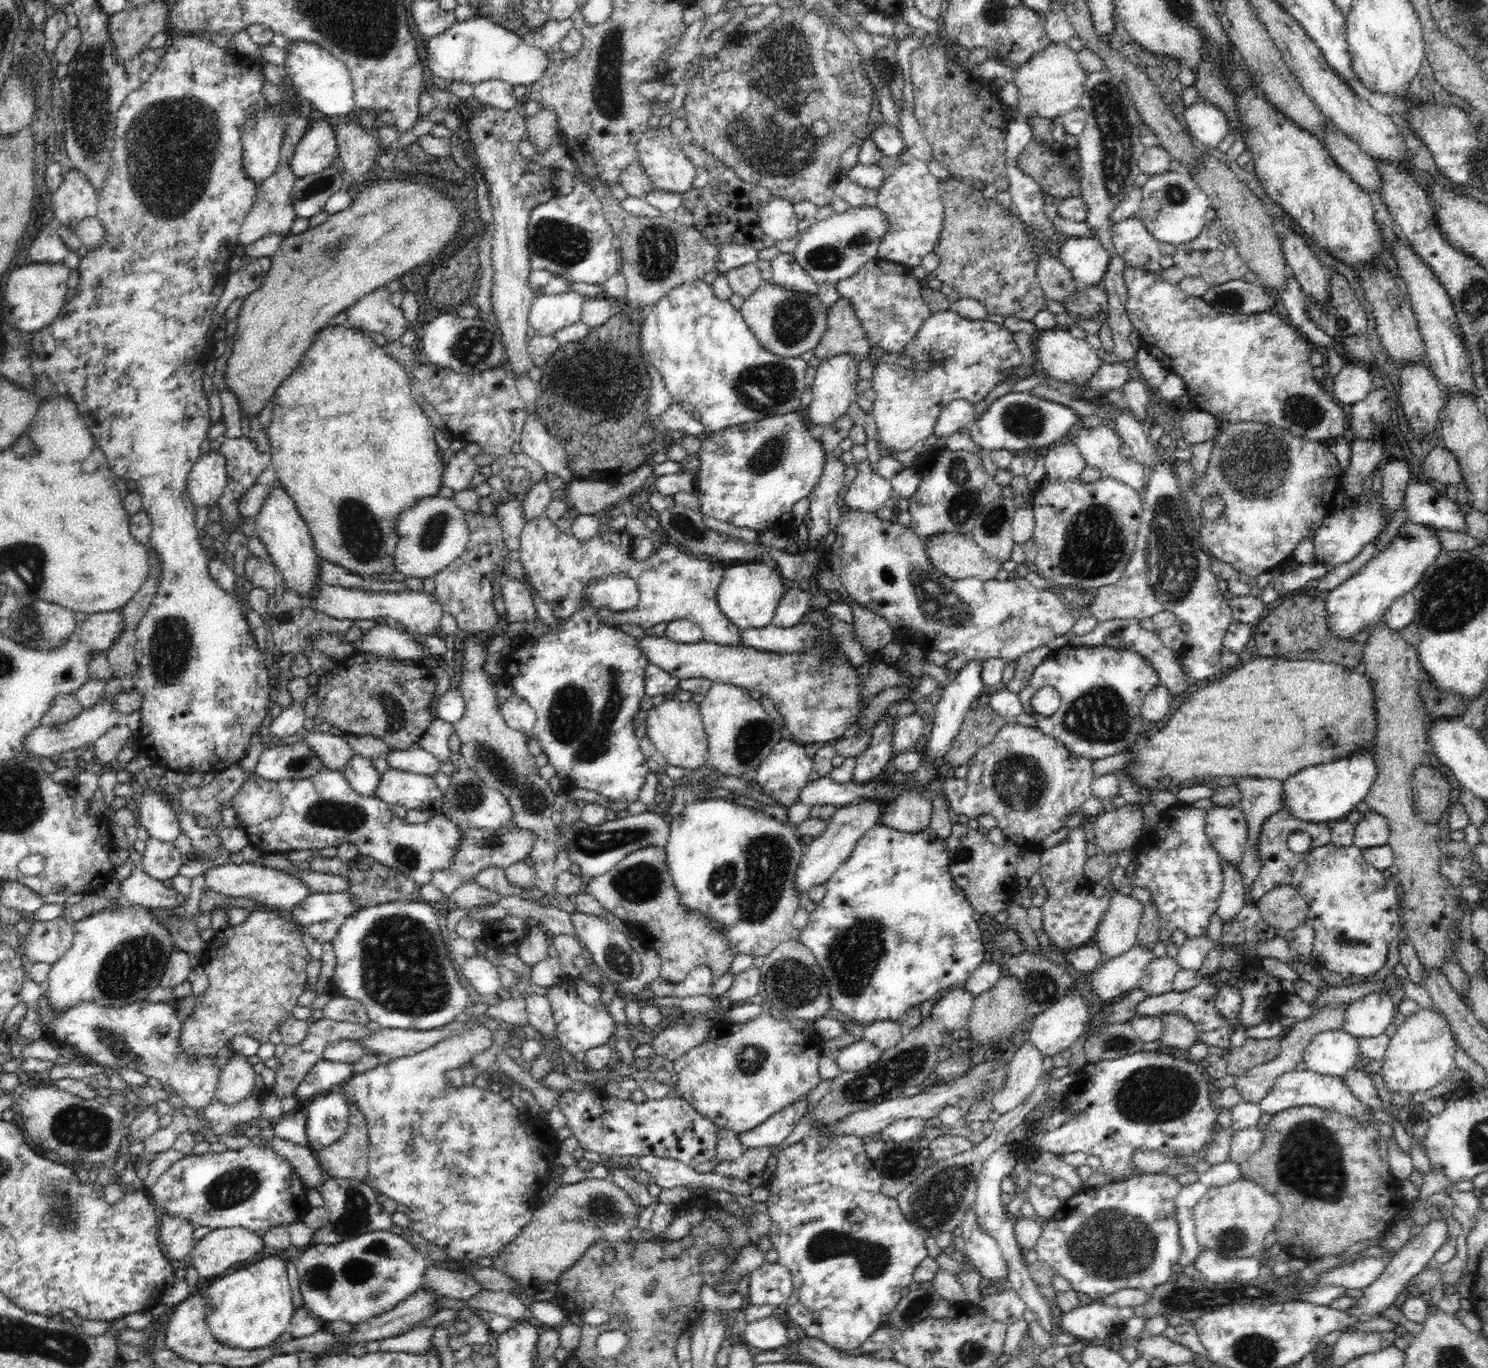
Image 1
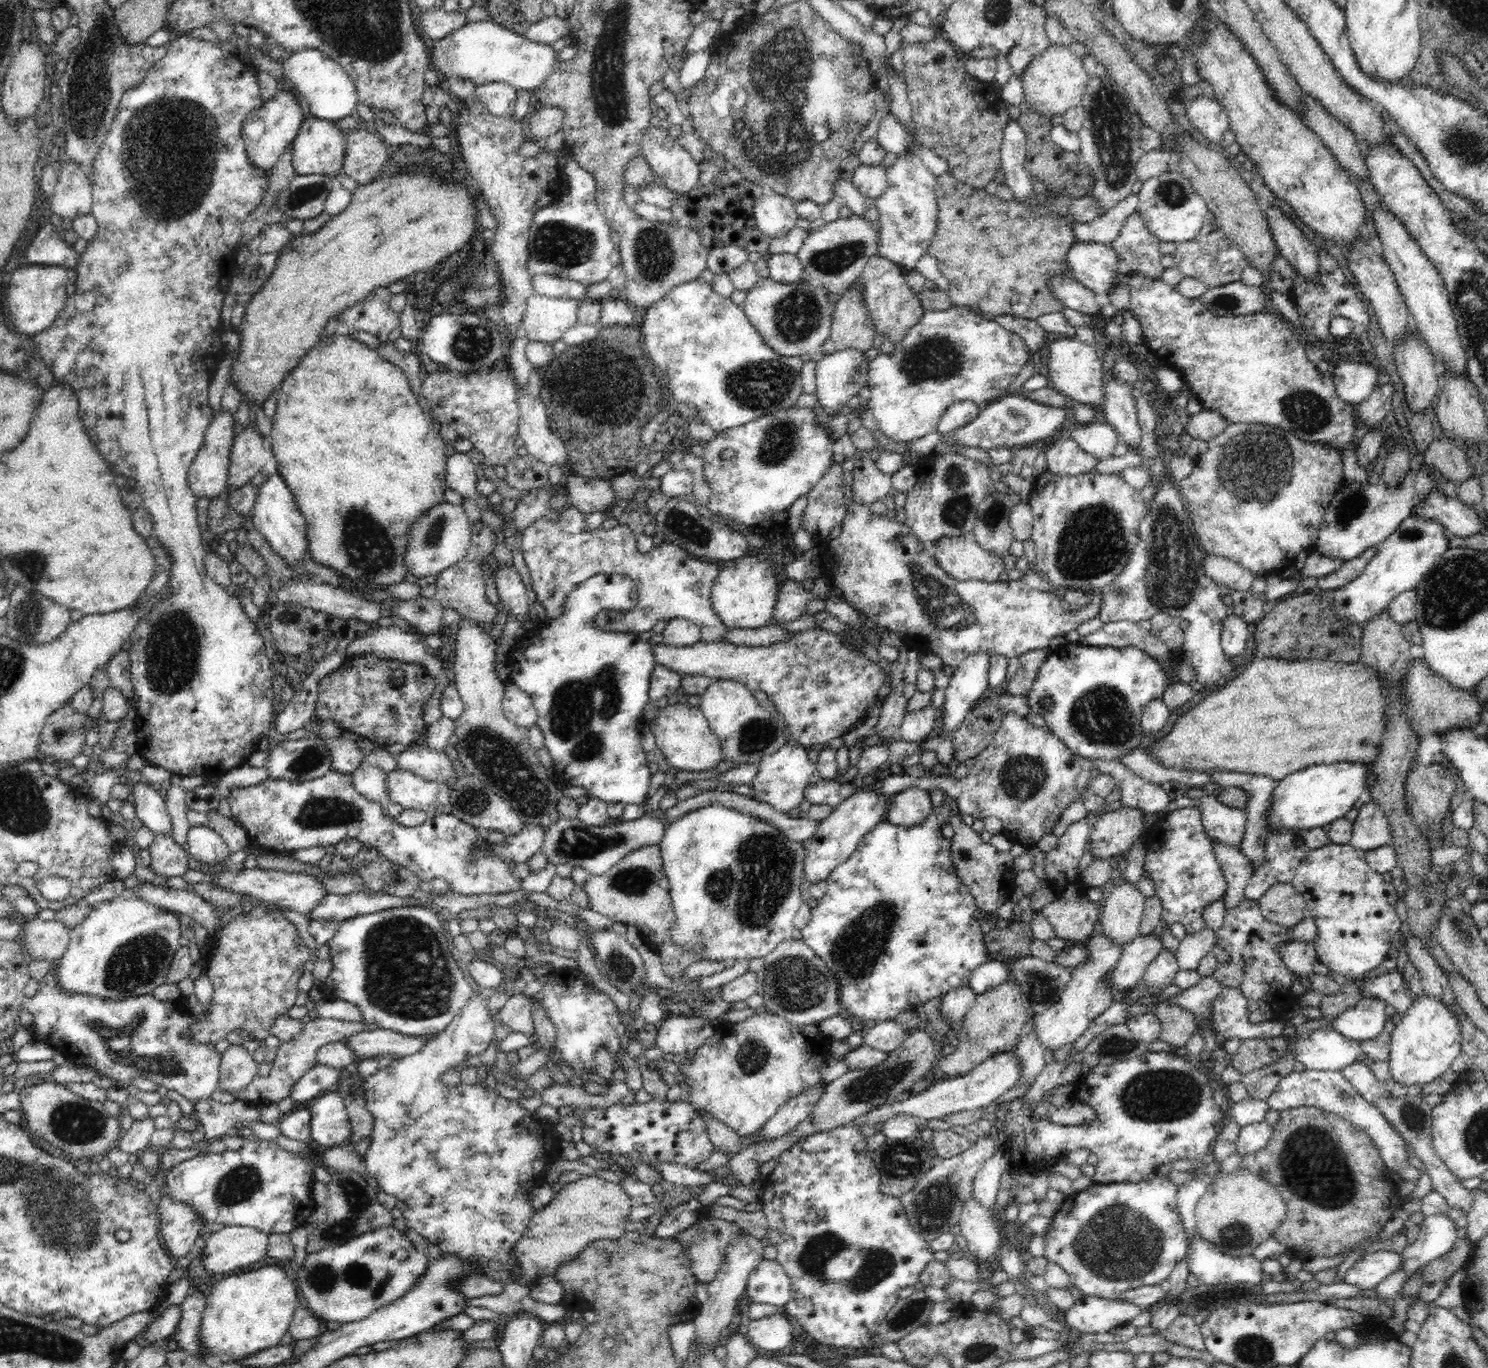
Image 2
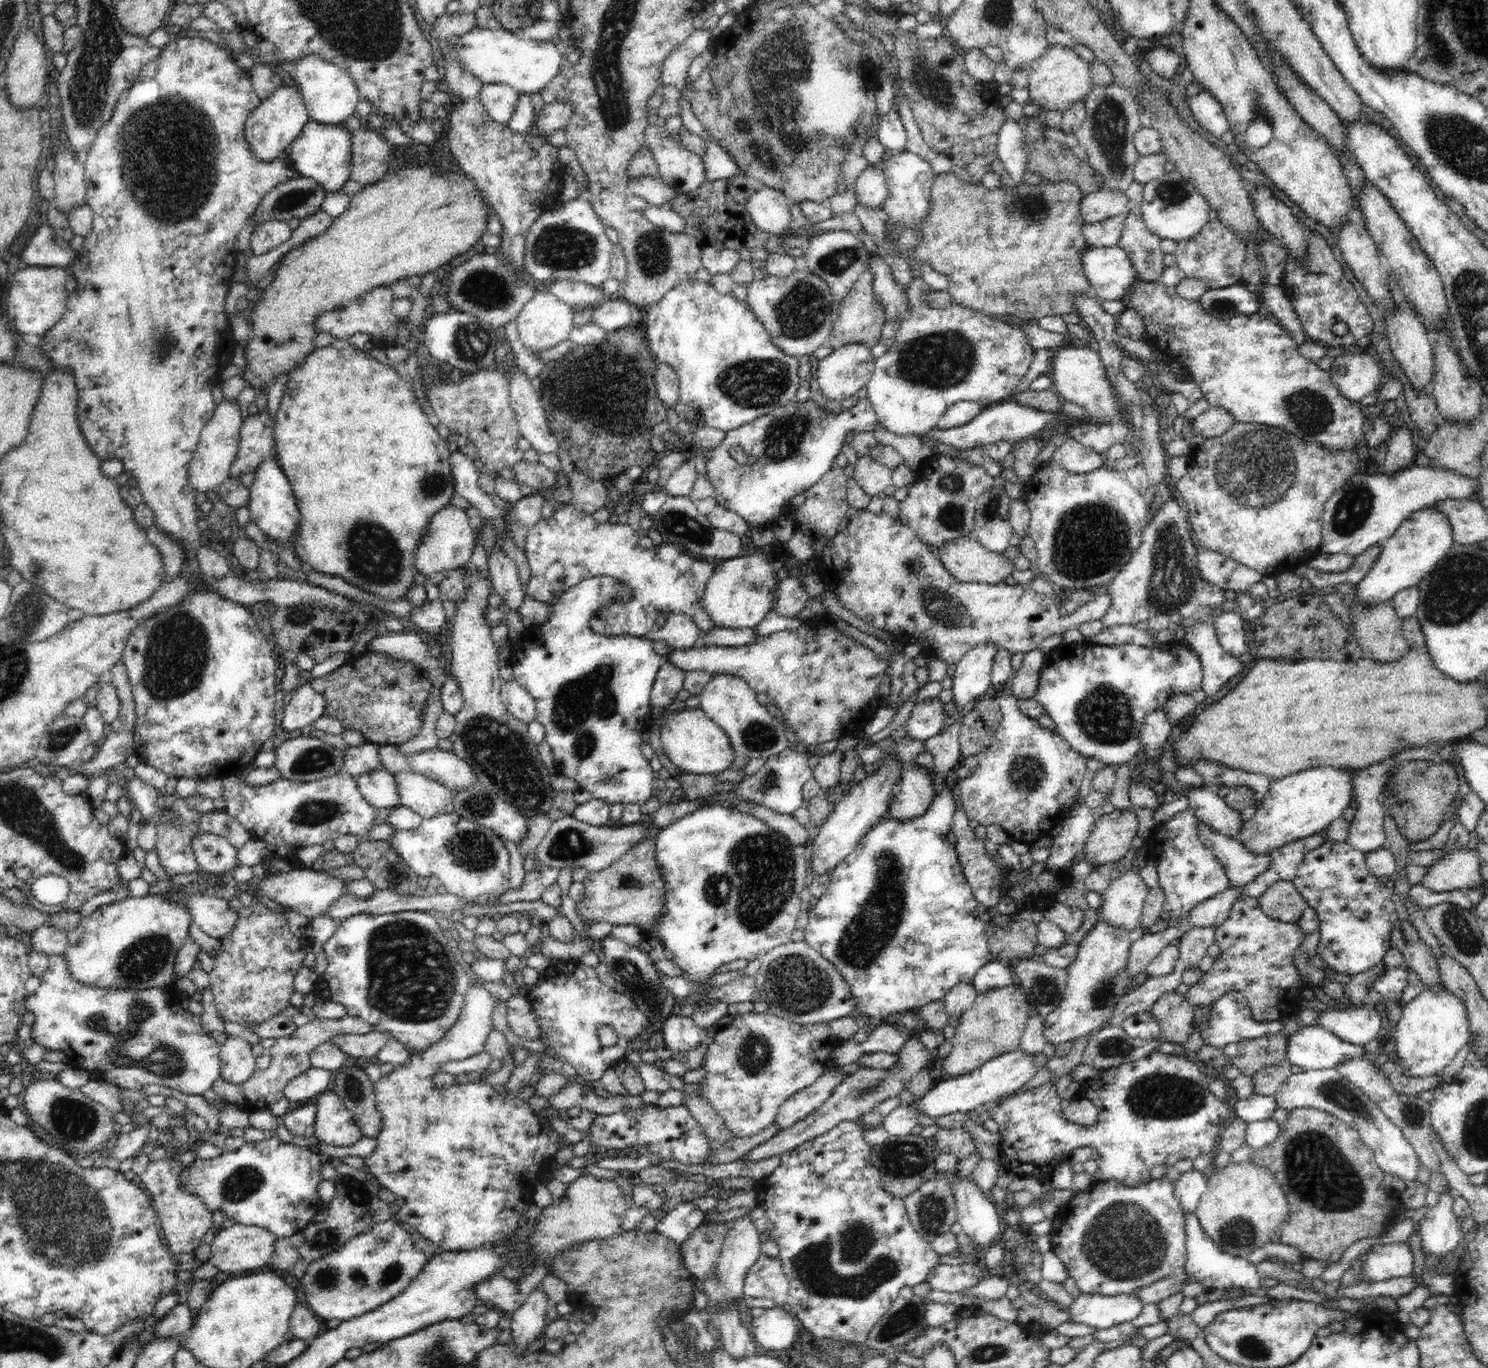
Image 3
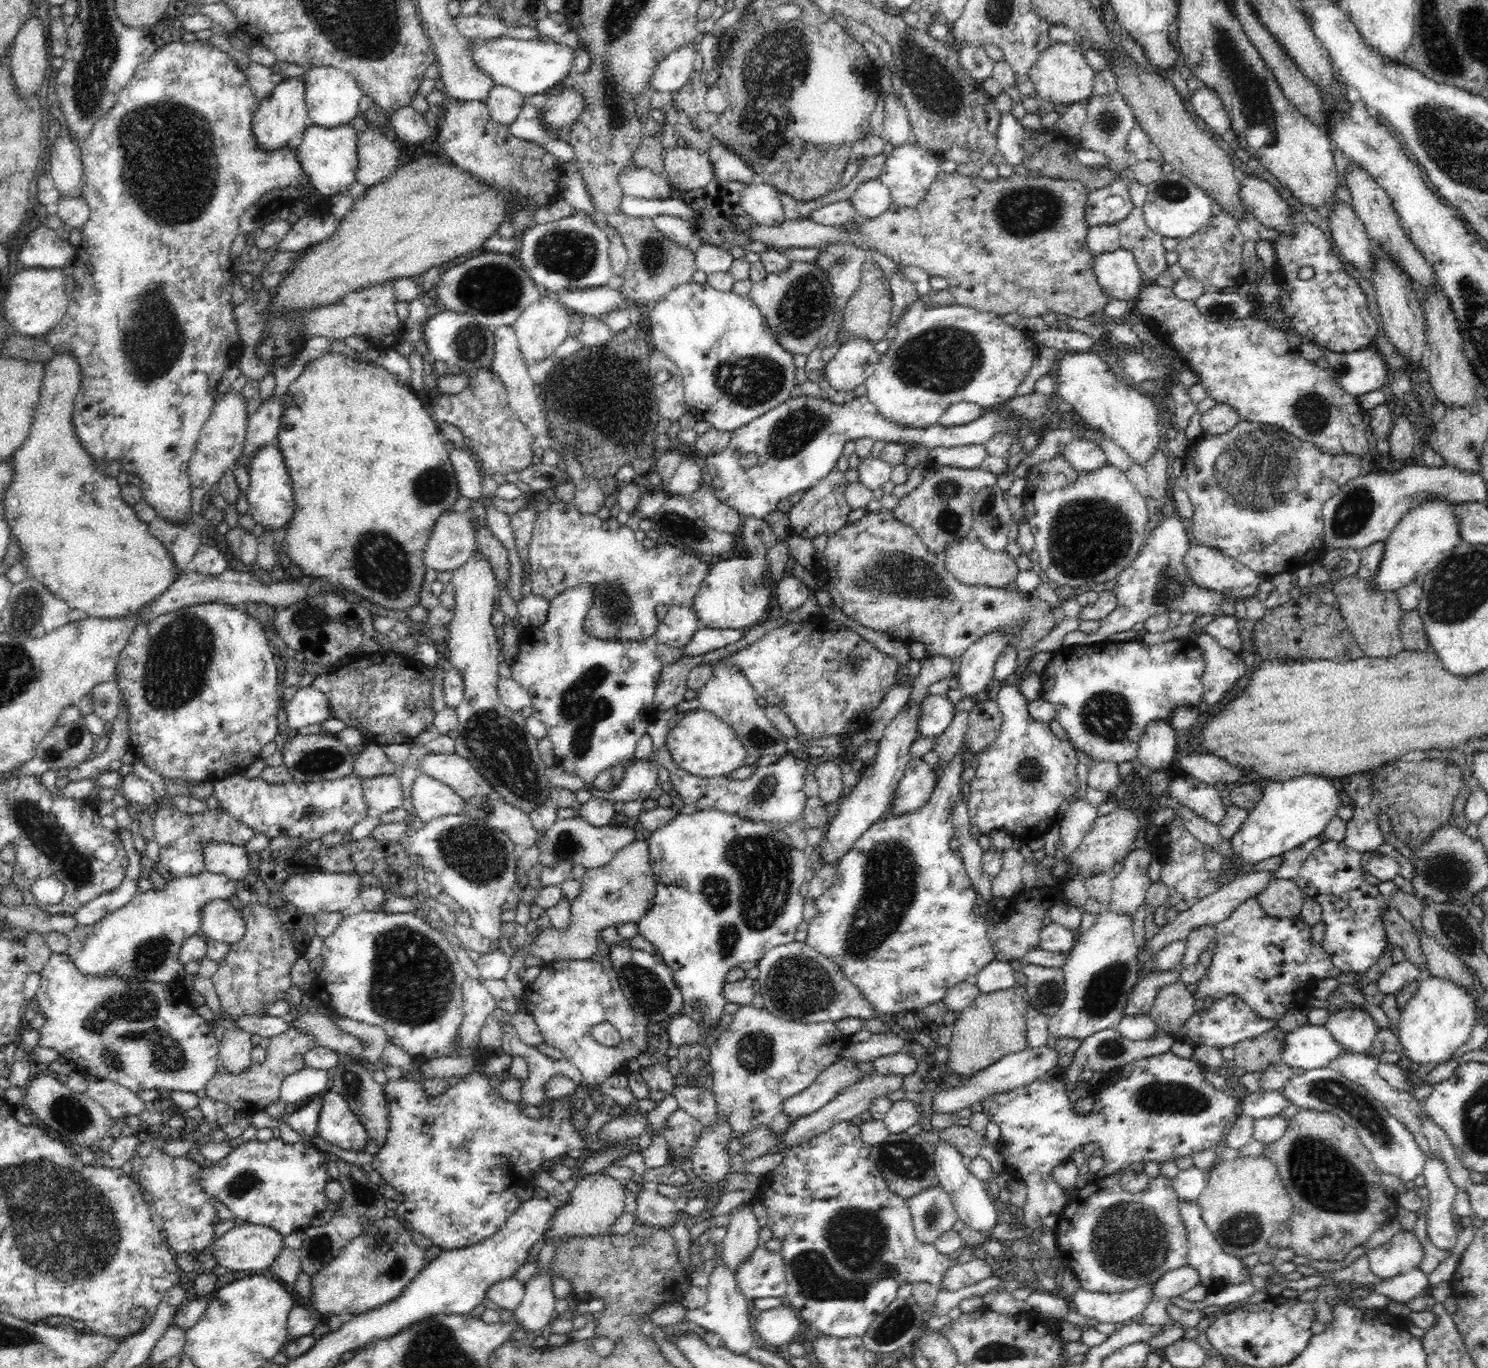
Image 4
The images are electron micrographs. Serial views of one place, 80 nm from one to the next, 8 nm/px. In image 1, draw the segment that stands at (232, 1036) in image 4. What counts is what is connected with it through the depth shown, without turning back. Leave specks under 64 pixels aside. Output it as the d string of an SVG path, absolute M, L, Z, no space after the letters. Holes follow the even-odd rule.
M231 1050L230 1058L220 1071L216 1087L215 1100L224 1104L238 1104L252 1094L254 1084L254 1067L244 1055Z

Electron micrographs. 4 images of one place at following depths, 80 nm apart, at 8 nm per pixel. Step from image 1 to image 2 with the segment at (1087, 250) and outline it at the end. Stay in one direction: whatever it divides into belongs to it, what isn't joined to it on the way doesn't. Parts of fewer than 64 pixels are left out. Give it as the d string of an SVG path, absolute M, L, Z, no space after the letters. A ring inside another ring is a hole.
M1094 242L1072 245L1067 259L1076 280L1096 294L1108 294L1123 268L1118 253L1110 245Z

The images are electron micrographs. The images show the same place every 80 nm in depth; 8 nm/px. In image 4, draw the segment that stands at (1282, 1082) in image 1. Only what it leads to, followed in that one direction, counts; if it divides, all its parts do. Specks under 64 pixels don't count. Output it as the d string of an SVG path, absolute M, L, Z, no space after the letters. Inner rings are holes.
M1329 1066L1306 1070L1304 1074L1292 1075L1282 1091L1296 1106L1331 1112L1353 1126L1359 1132L1364 1146L1371 1152L1375 1166L1383 1173L1396 1175L1403 1182L1414 1180L1423 1174L1426 1158L1405 1123L1400 1122L1397 1116L1392 1116L1375 1095L1346 1078L1343 1073L1336 1072Z

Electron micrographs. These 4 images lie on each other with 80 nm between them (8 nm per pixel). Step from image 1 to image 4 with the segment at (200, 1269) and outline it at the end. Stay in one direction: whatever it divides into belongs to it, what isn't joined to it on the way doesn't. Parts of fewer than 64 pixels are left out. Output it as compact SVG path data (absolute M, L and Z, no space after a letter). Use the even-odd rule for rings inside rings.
M242 1224L234 1225L234 1227L218 1239L215 1240L211 1254L216 1259L217 1266L228 1268L228 1270L264 1270L268 1268L276 1257L280 1250L282 1250L284 1244L284 1236L278 1231L278 1229L268 1228L267 1225L260 1224Z

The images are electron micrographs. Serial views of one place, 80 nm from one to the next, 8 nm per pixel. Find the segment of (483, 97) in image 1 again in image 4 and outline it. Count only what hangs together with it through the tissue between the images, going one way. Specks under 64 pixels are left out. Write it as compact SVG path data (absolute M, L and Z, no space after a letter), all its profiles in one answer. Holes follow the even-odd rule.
M494 84L494 87L490 90L490 95L484 101L492 120L507 127L516 120L518 113L526 103L523 94L499 84Z

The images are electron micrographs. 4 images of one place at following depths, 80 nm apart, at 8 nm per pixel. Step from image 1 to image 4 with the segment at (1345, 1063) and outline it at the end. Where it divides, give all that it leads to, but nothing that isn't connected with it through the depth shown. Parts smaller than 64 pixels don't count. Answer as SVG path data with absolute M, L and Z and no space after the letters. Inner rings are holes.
M1308 1024L1284 1038L1282 1062L1292 1068L1312 1070L1328 1066L1343 1051L1348 1050L1343 1050L1325 1026Z

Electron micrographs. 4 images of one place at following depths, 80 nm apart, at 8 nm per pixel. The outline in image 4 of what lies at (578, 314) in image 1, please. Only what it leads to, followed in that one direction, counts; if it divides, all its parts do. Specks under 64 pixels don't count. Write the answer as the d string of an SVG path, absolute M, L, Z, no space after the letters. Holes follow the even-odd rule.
M544 292L538 302L522 311L513 327L524 362L531 364L553 356L556 348L569 337L568 332L572 327L570 313L568 308L559 302L558 294L545 294Z

